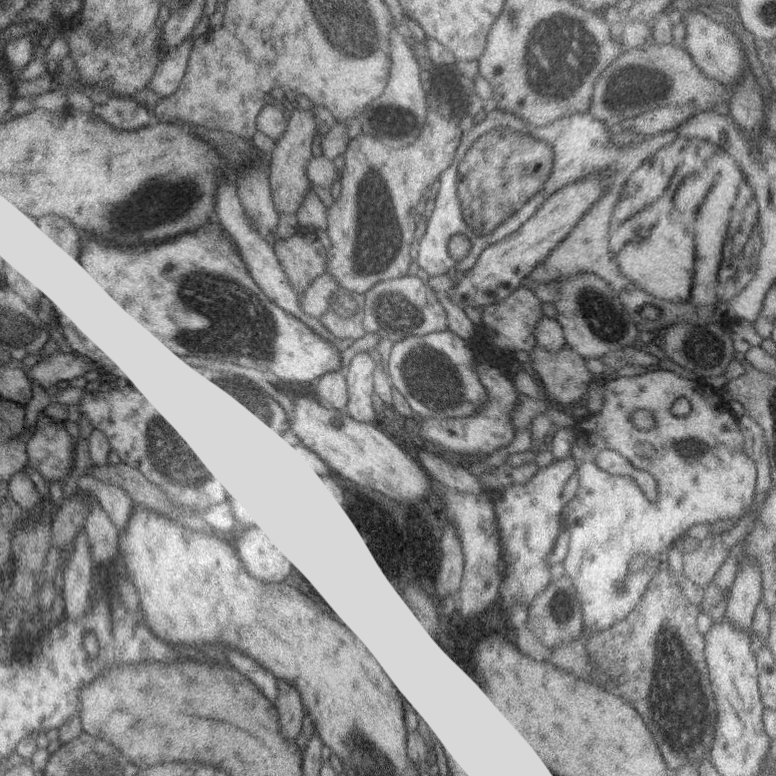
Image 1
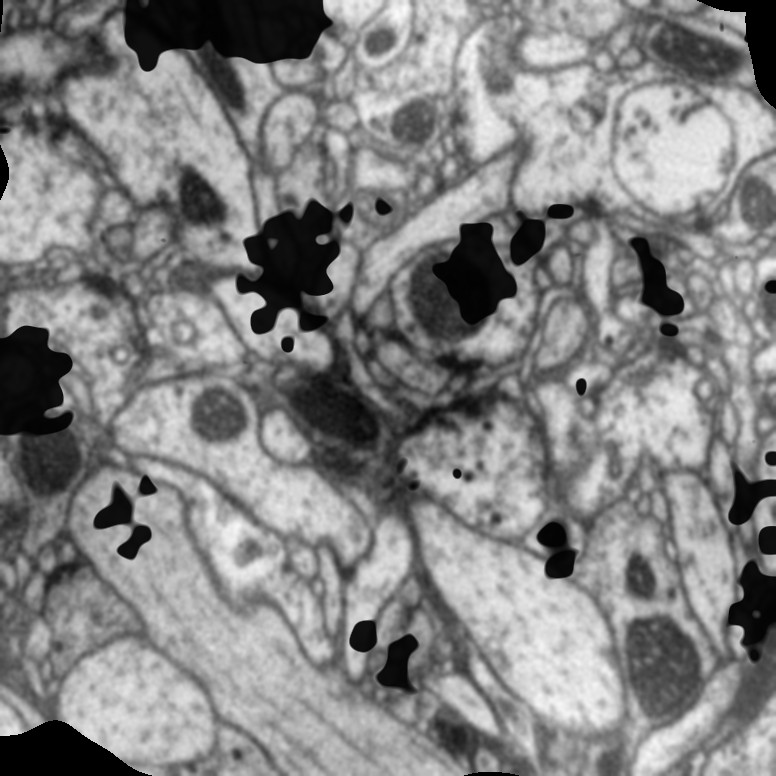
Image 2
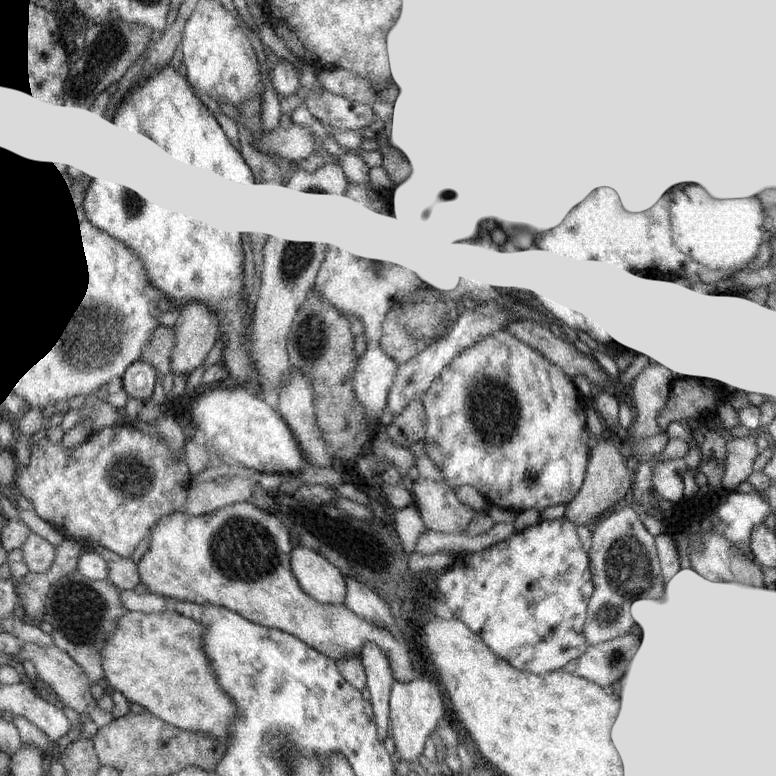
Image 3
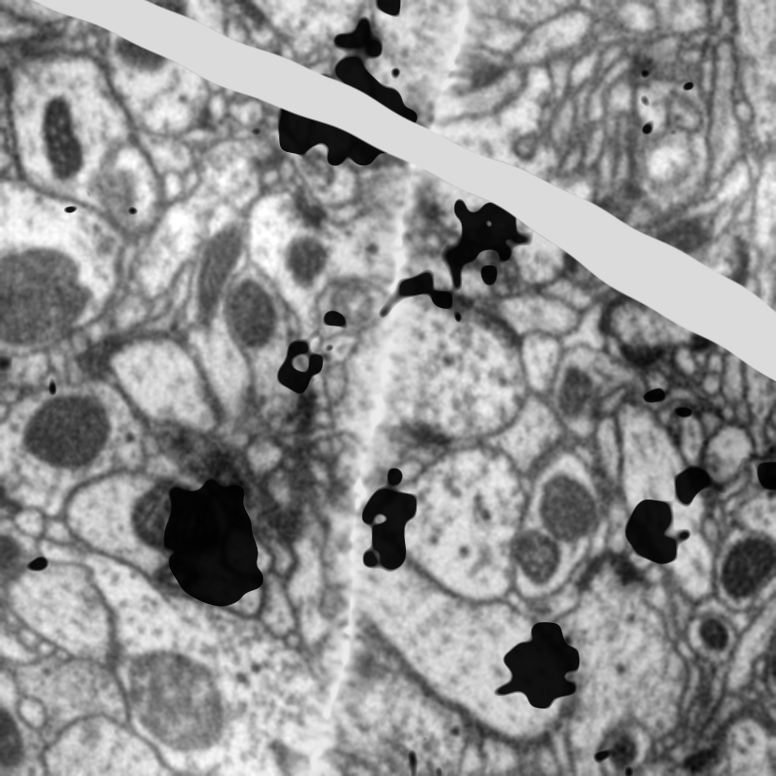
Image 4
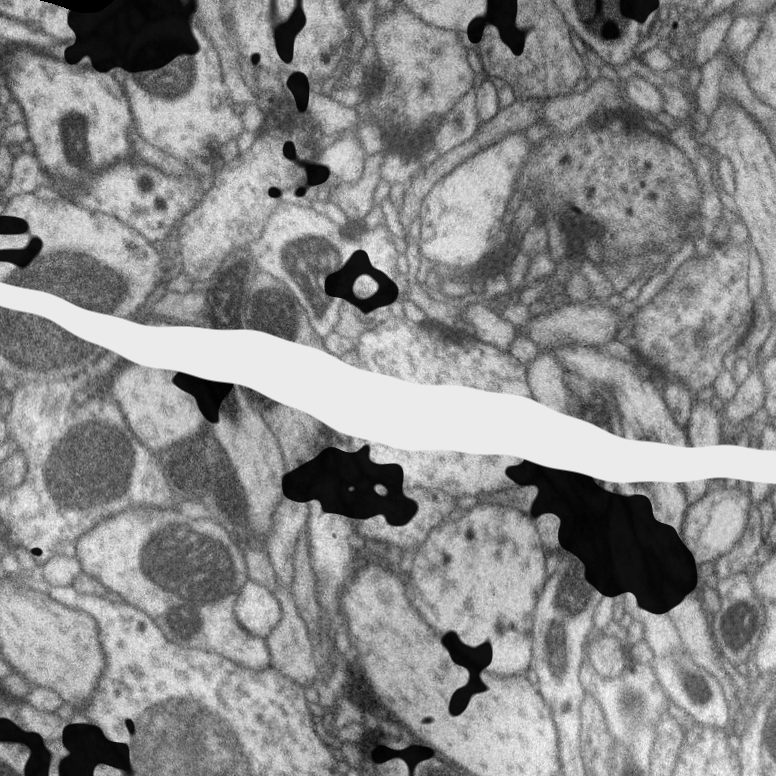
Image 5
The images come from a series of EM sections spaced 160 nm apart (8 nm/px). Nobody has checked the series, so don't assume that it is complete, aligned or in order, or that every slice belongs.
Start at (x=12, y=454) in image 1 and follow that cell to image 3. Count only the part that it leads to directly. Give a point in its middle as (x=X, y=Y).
(x=40, y=554)

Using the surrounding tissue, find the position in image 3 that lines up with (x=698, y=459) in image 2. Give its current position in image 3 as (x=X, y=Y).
(x=752, y=572)

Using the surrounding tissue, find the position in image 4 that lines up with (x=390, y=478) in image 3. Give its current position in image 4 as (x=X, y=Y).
(x=321, y=449)

